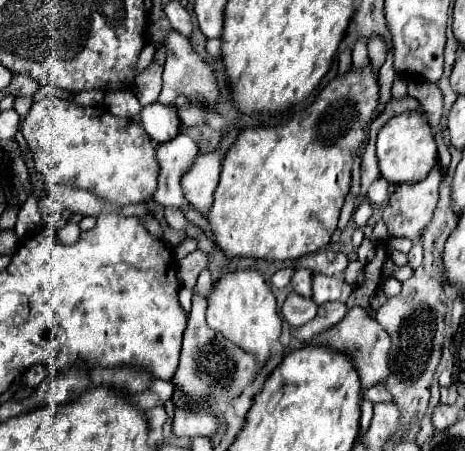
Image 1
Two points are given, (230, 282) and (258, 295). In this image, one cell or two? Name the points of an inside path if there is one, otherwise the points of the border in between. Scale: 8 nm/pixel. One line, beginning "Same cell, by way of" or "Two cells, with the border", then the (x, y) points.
Same cell, by way of (256, 304)

